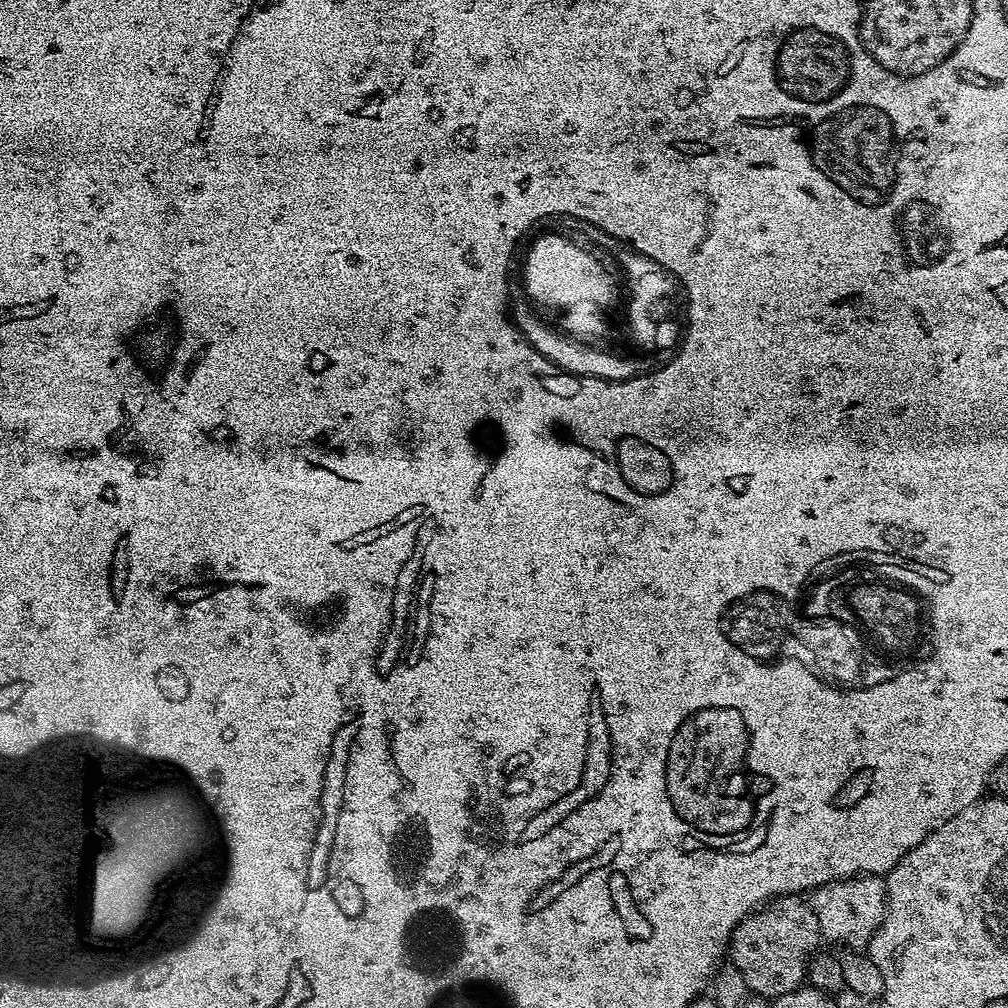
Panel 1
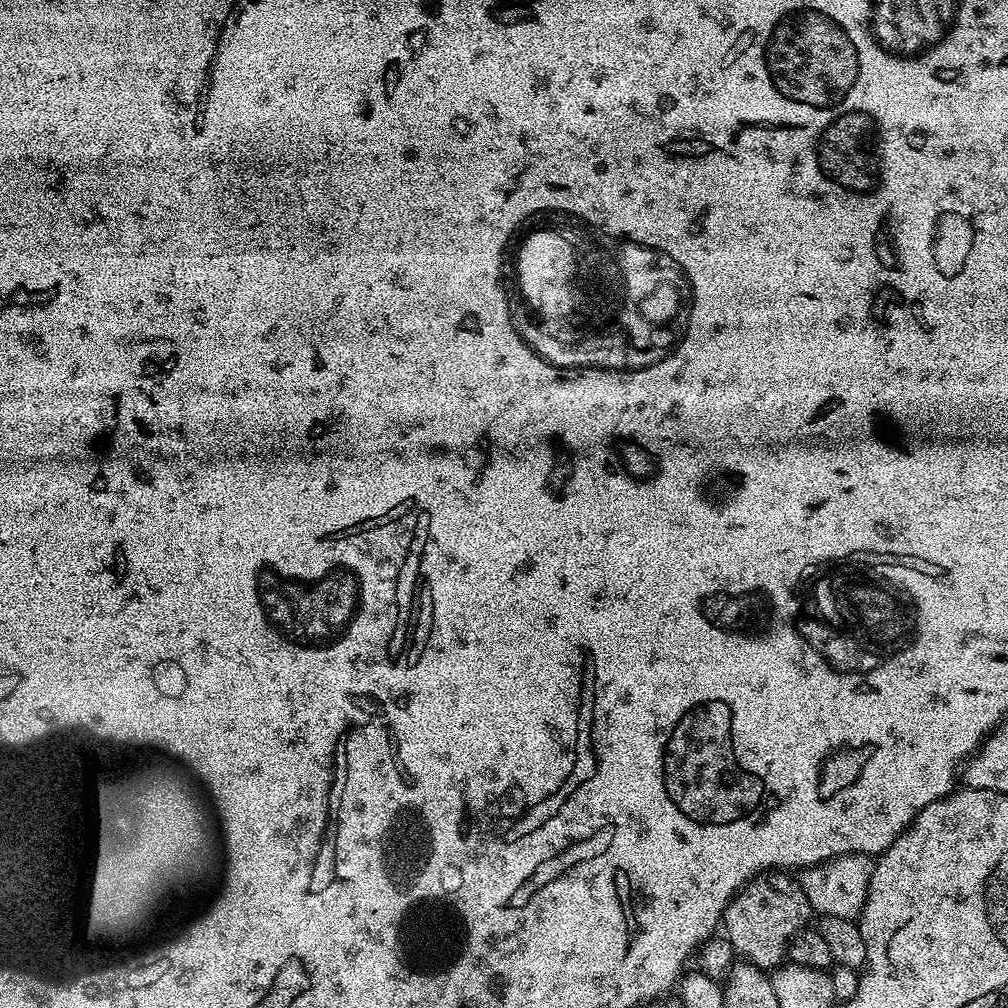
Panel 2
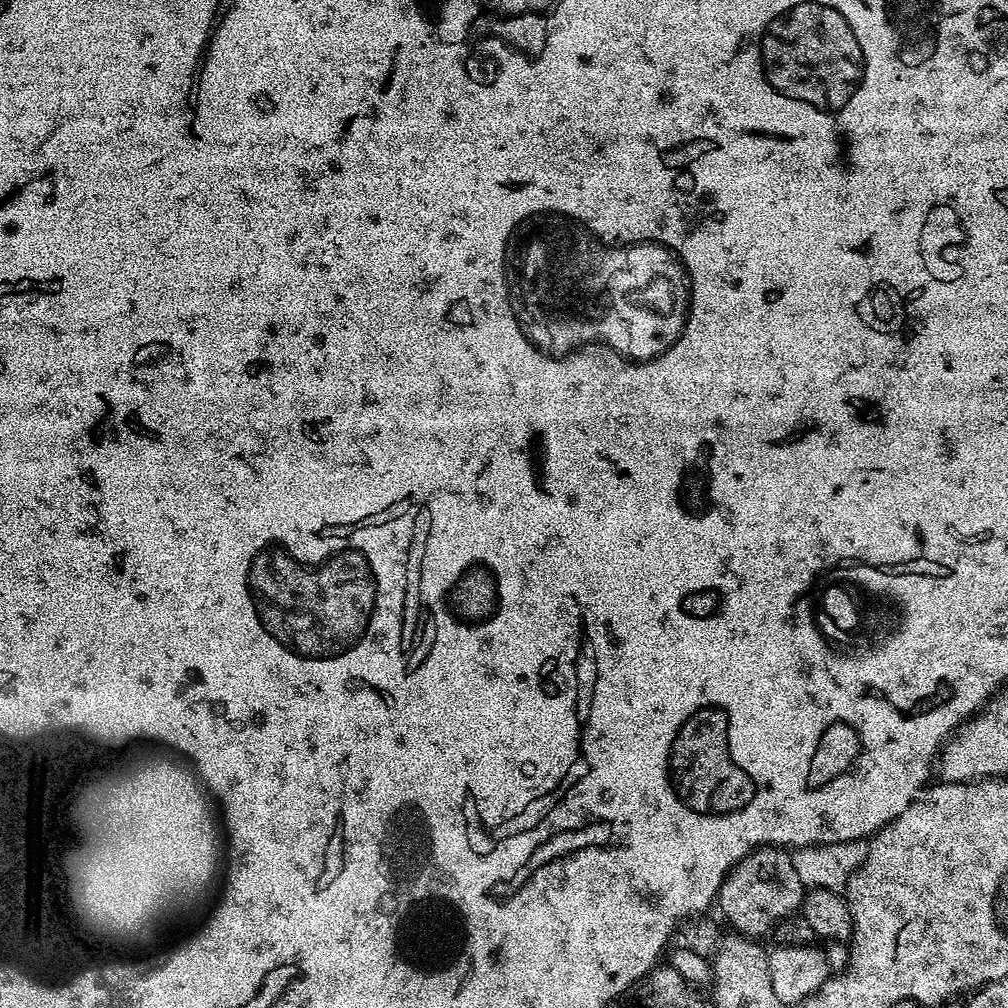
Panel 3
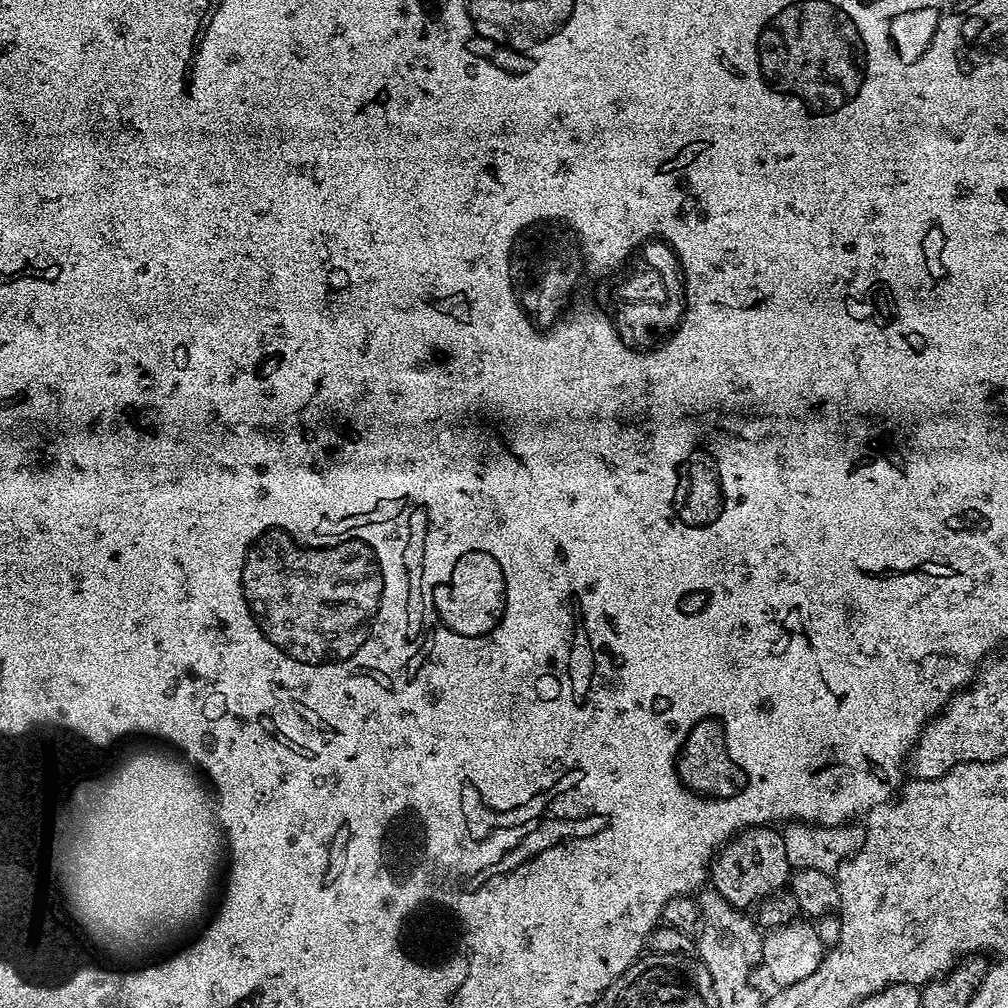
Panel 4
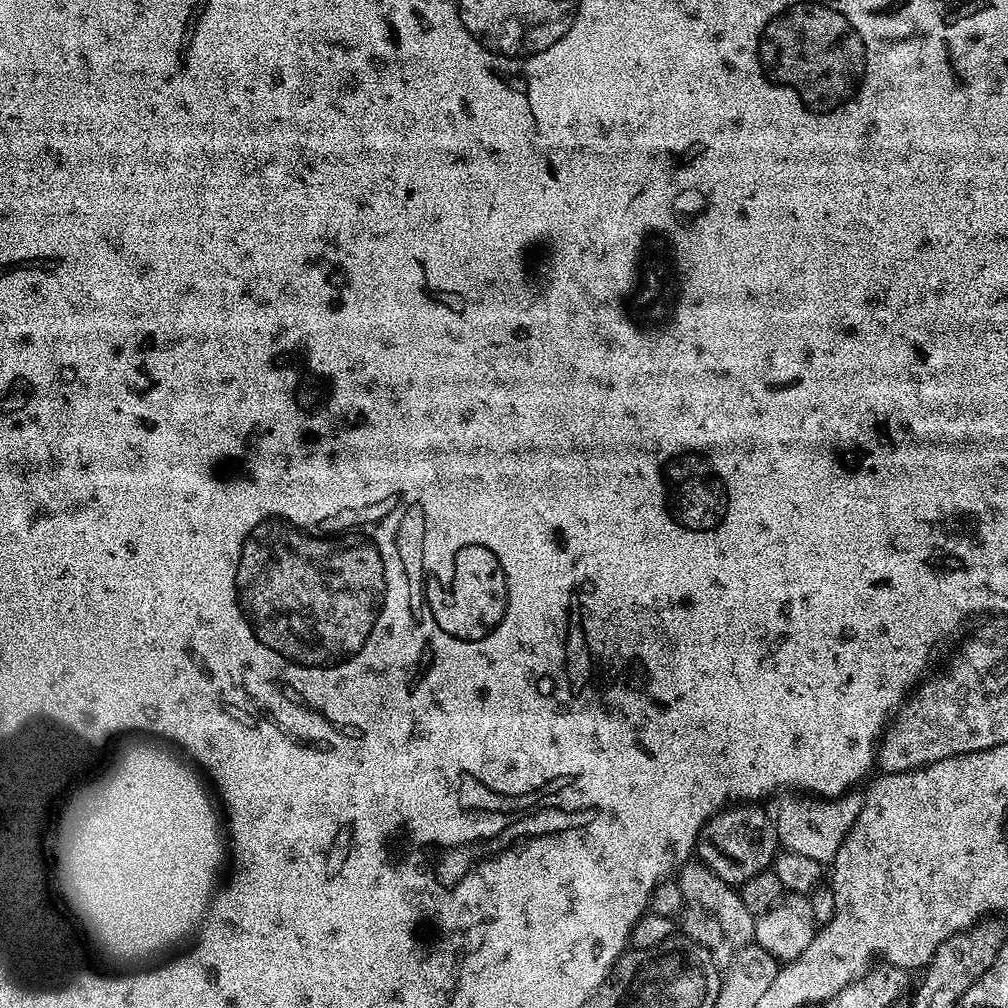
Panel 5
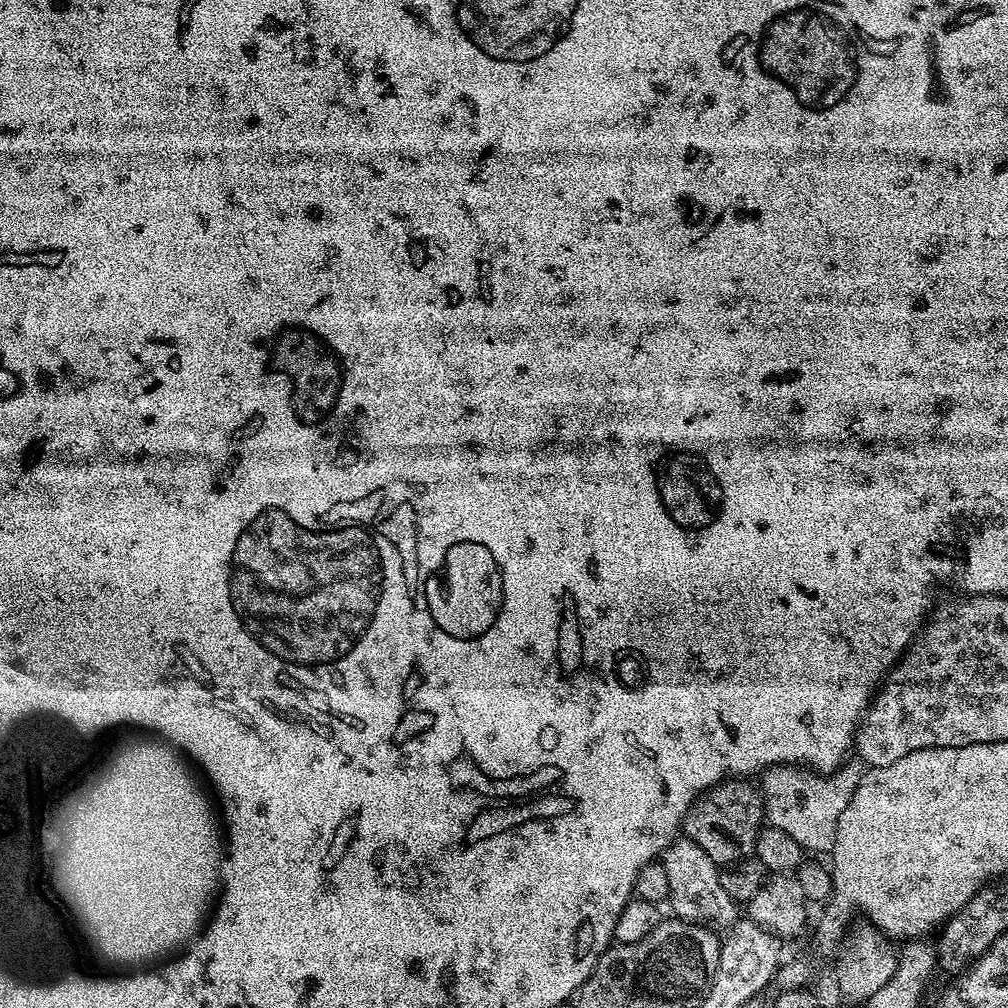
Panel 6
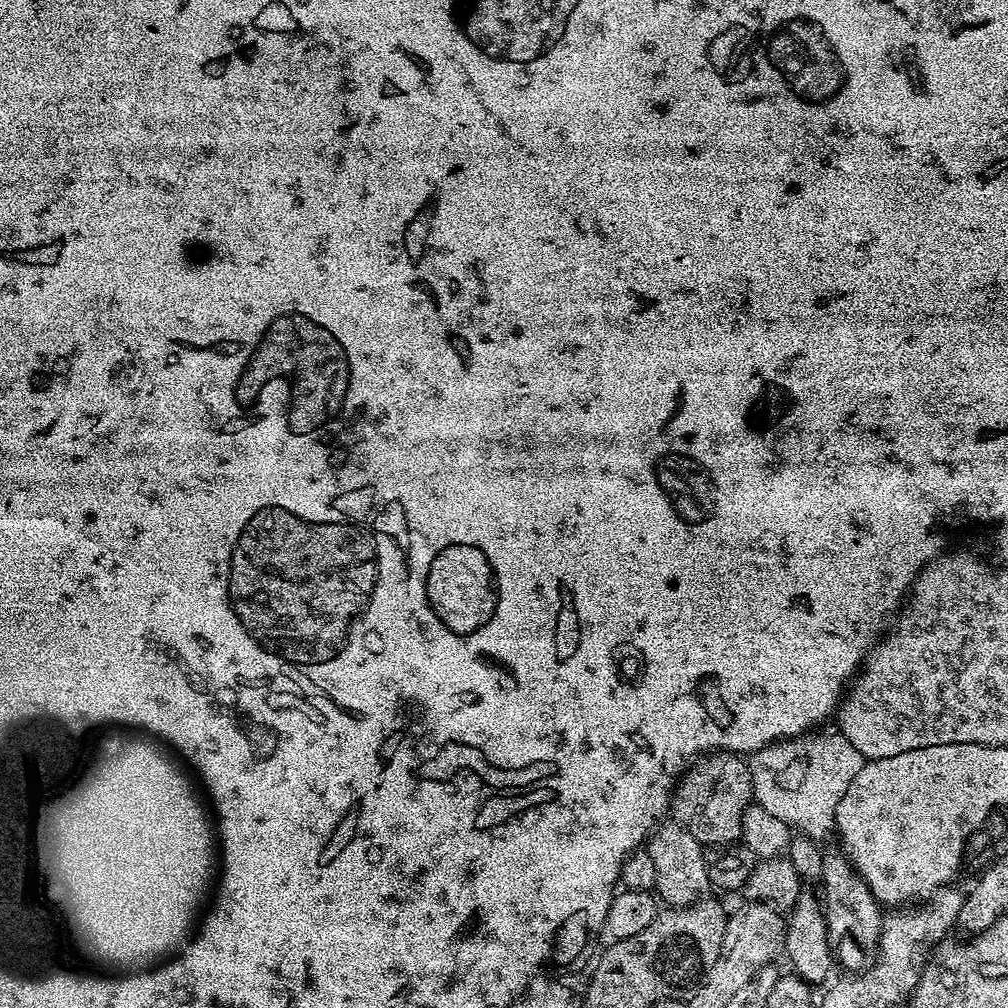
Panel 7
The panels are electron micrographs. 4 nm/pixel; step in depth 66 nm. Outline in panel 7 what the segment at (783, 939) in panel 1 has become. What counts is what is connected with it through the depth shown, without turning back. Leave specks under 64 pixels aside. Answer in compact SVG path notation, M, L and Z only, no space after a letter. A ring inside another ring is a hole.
M712 754L707 757L701 772L680 777L672 794L671 815L702 846L708 844L735 845L741 839L742 814L753 803L752 769L740 758L721 758Z

